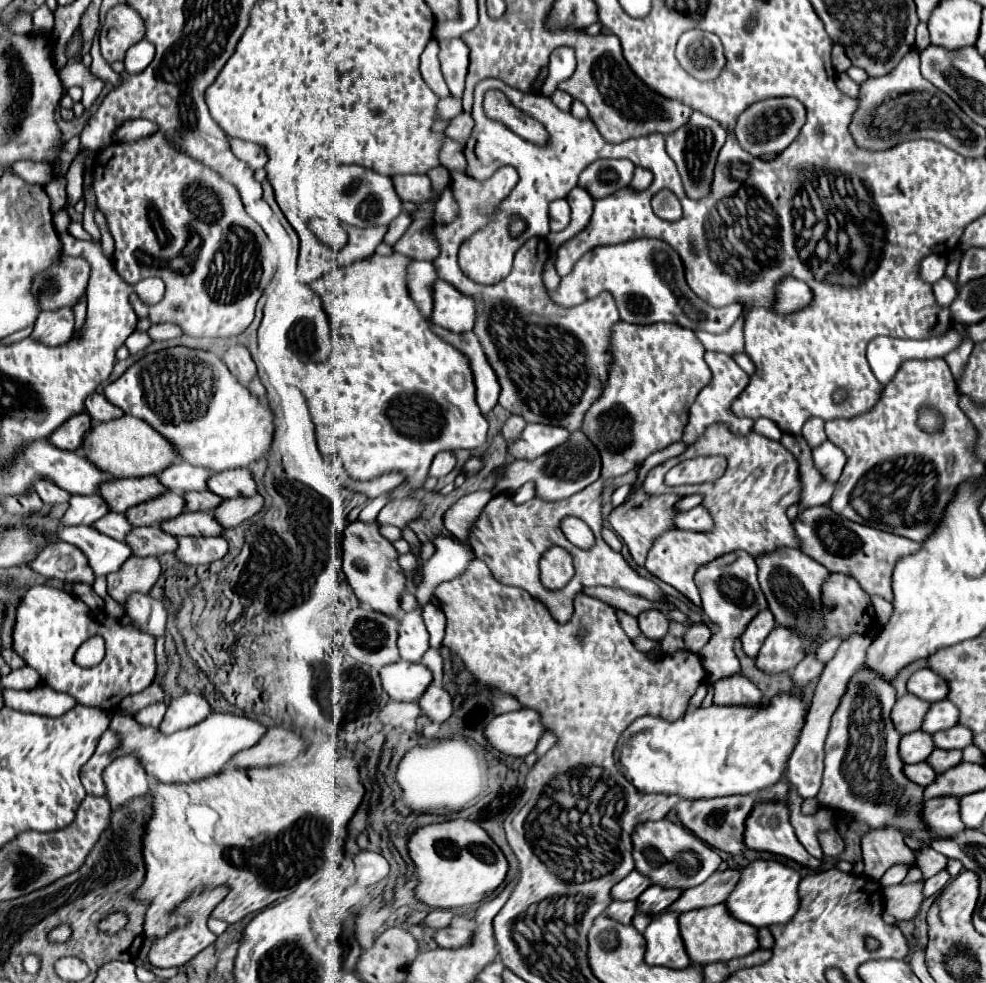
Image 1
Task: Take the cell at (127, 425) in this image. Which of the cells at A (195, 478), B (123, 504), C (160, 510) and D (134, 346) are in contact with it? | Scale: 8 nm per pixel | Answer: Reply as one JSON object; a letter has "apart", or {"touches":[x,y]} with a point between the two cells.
{"A":{"touches":[167,466]},"B":{"touches":[135,477]},"C":"apart","D":"apart"}

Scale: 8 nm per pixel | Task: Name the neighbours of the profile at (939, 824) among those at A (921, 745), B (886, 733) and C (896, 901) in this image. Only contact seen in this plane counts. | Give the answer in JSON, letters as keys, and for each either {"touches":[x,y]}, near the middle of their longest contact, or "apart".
{"A":"apart","B":{"touches":[922,819]},"C":"apart"}

